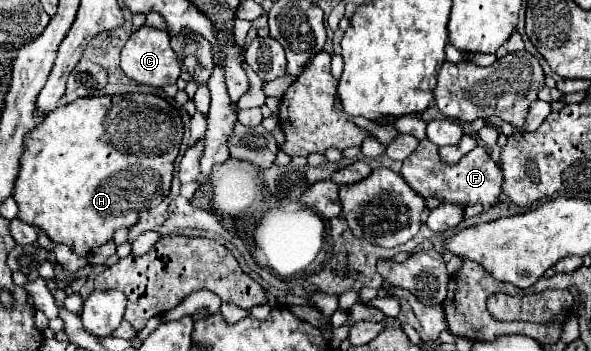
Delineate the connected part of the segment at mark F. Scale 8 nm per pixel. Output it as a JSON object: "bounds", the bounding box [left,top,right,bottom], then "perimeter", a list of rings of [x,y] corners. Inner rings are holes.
{"bounds":[400,138,502,206],"perimeter":[[[424,138],[418,142],[418,148],[404,160],[400,174],[424,198],[434,196],[440,198],[442,202],[452,202],[460,206],[468,204],[494,206],[498,202],[498,196],[502,194],[502,170],[494,164],[484,146],[476,146],[474,150],[470,150],[466,156],[462,156],[458,164],[446,166],[438,158],[438,148]]]}

